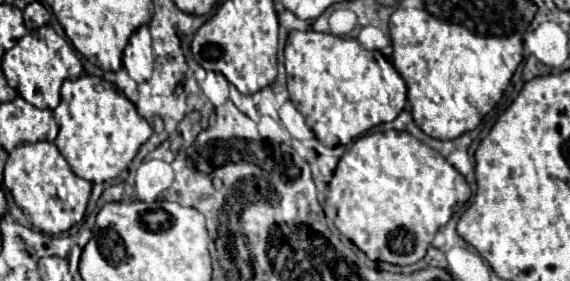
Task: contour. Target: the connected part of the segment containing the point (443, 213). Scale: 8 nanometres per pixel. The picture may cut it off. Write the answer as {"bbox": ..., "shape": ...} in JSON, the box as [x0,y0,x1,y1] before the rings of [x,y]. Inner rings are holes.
{"bbox":[327,131,471,265],"shape":[[[375,131],[359,137],[339,159],[329,181],[327,203],[337,209],[333,223],[339,233],[353,241],[369,259],[413,265],[425,257],[437,229],[469,197],[471,189],[465,177],[441,153],[409,133]]]}

